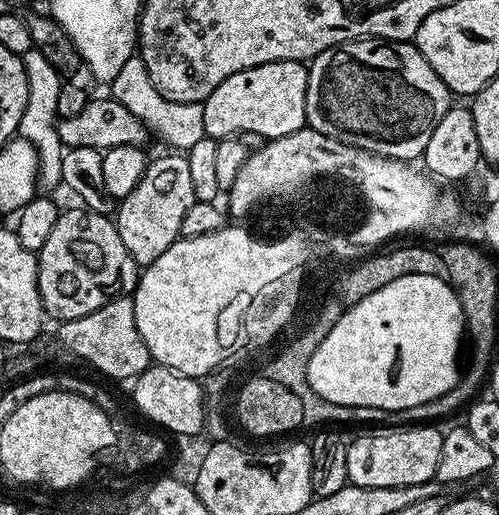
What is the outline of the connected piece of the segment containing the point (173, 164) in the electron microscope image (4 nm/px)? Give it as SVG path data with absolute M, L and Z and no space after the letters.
M170 154L159 160L151 159L147 163L140 182L132 190L132 194L121 197L116 208L116 223L120 242L128 250L135 264L145 266L156 262L168 246L172 246L182 236L184 214L194 205L192 177L188 171L185 155Z

